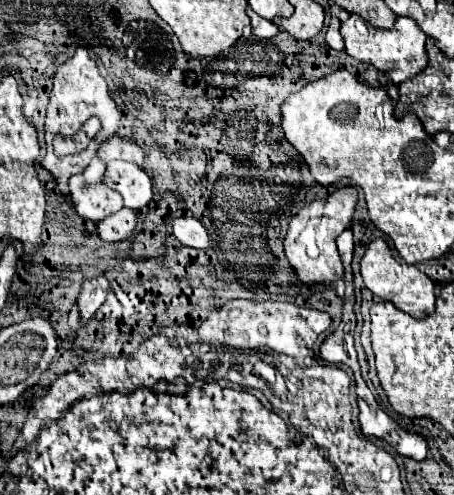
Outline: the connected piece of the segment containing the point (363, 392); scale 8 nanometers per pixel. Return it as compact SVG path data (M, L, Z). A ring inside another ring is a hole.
M337 358L337 364L346 364L353 370L356 382L356 396L359 408L359 426L363 424L363 436L373 436L379 440L387 440L397 454L409 456L417 462L427 458L427 442L419 434L409 434L397 422L389 418L387 412L381 410L377 400L362 379L357 358Z

